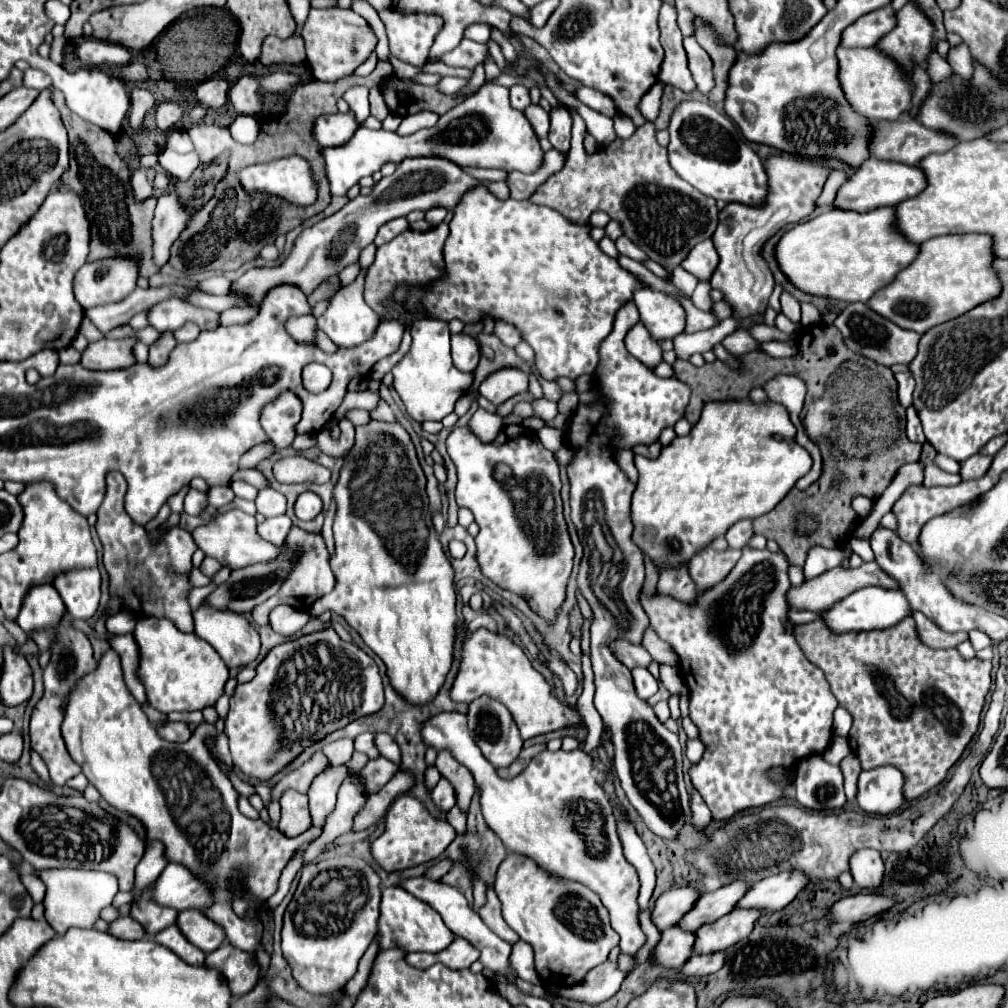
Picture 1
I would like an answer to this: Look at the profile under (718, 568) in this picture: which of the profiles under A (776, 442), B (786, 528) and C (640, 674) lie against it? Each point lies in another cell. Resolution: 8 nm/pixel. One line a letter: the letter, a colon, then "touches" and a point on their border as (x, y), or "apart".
A: touches (693, 556)
B: apart
C: apart

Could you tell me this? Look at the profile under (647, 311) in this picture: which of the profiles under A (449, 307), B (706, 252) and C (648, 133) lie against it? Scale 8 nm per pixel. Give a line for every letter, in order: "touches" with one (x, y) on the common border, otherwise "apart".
A: touches (636, 291)
B: apart
C: apart

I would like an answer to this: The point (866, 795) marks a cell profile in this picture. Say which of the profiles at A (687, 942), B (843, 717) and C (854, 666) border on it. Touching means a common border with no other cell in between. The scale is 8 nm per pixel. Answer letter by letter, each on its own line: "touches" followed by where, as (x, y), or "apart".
A: apart
B: apart
C: touches (897, 769)

